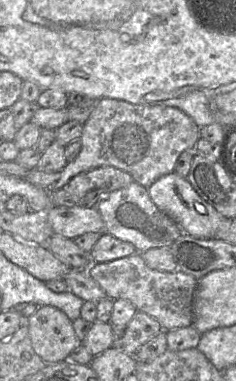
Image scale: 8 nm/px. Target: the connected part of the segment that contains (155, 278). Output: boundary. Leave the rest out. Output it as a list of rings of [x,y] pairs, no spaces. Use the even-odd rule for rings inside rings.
[[[137,252],[105,263],[95,263],[92,259],[88,273],[108,298],[131,301],[139,312],[155,318],[165,331],[193,325],[193,300],[198,280],[181,270],[161,272],[151,269]]]

